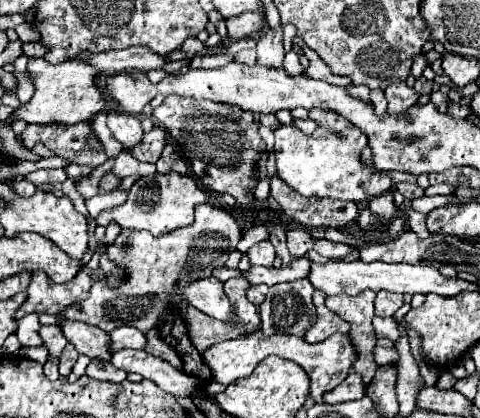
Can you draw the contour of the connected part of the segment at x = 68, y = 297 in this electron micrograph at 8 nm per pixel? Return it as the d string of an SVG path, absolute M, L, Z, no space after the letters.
M100 251L92 255L92 273L87 265L82 268L73 280L64 284L56 284L44 271L34 271L32 281L26 289L26 303L18 309L16 319L22 319L22 315L28 313L60 313L64 311L66 305L80 303L82 299L88 297L88 291L94 284L94 281L104 277L104 271L98 265L100 261Z

